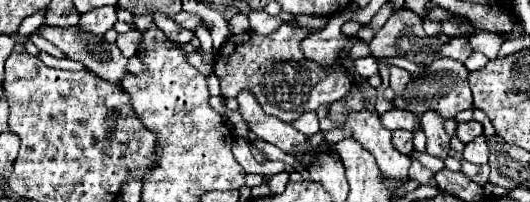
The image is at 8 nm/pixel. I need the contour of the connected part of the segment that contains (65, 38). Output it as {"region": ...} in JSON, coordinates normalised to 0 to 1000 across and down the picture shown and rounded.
{"region":[[[142,129],[74,139],[70,168],[119,248],[126,287],[153,307],[194,396],[228,416],[243,376],[240,287],[225,257],[217,218],[202,218],[191,178],[153,178]]]}

